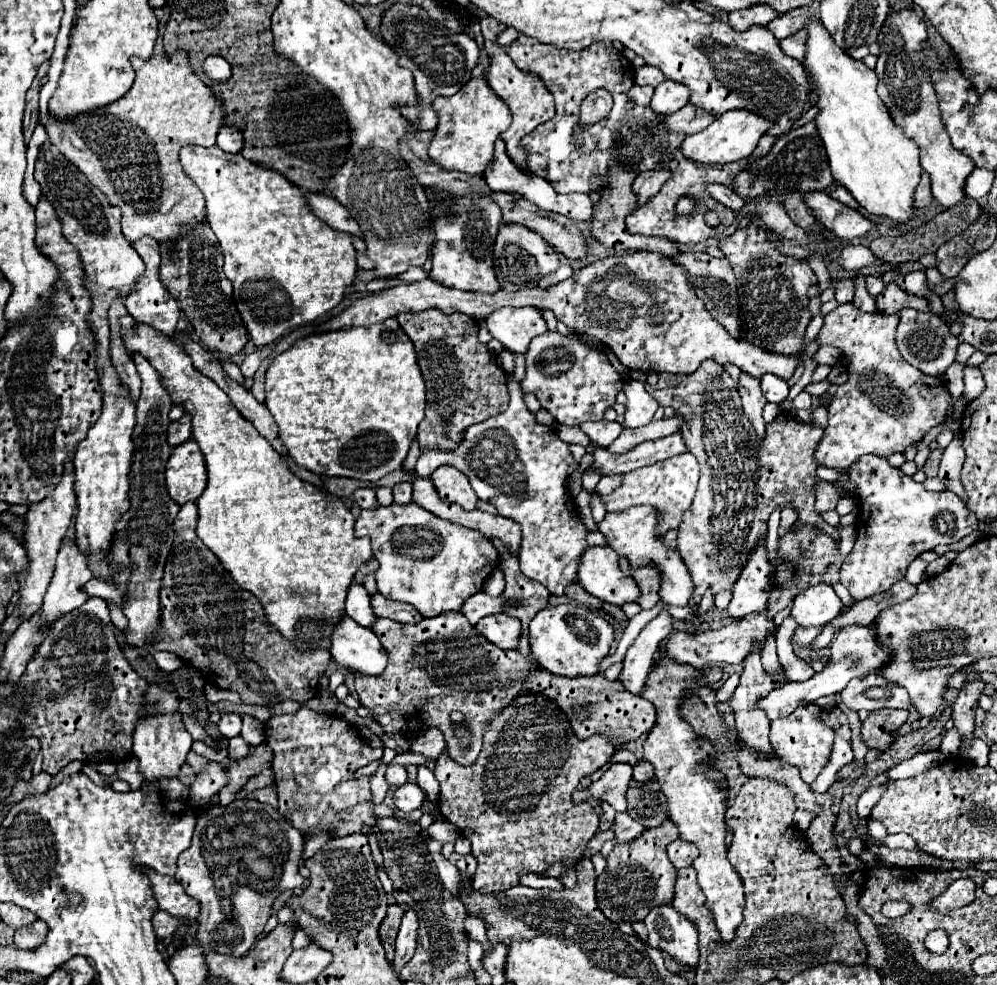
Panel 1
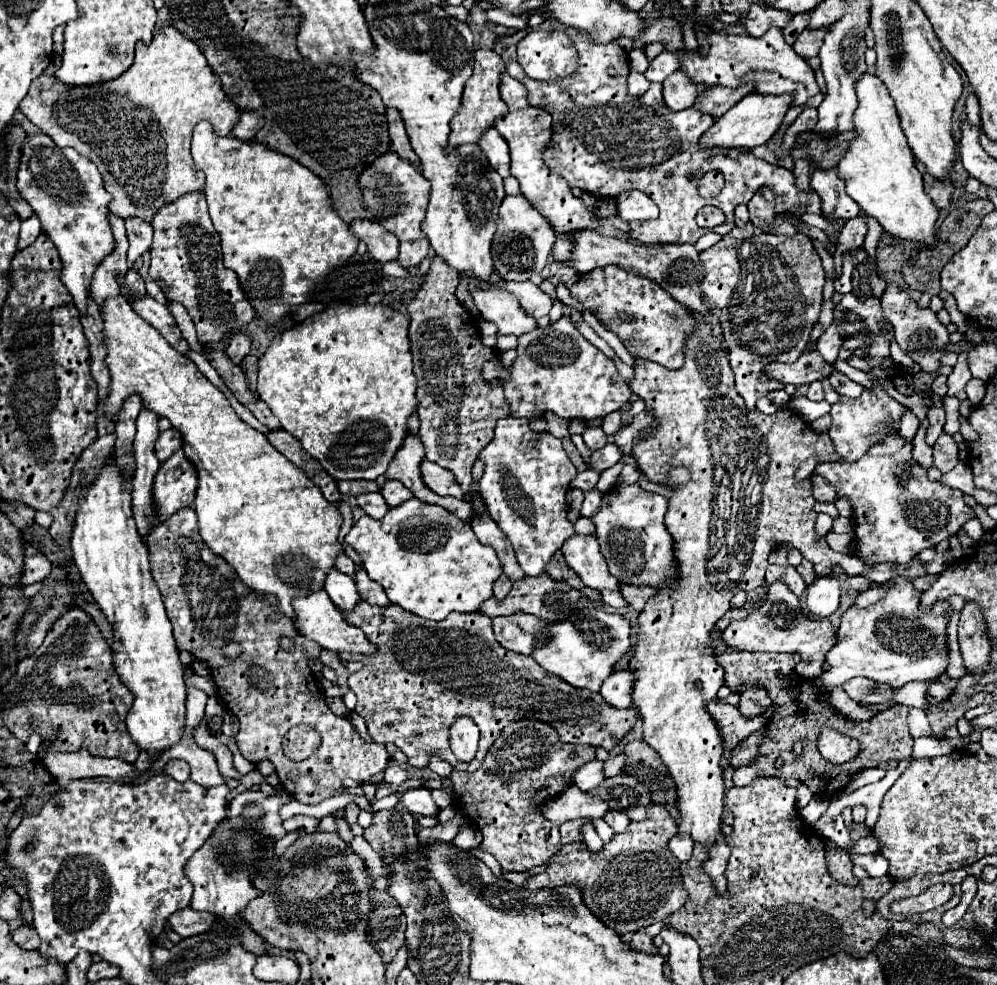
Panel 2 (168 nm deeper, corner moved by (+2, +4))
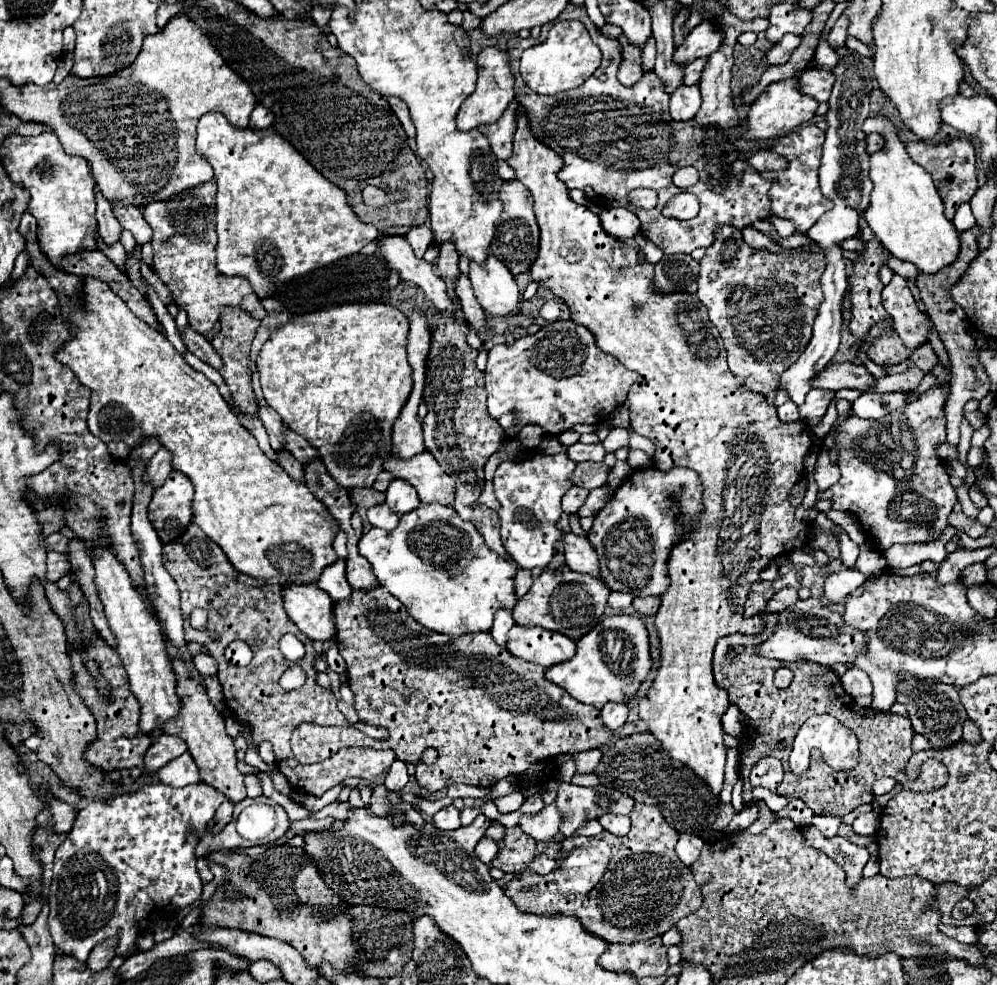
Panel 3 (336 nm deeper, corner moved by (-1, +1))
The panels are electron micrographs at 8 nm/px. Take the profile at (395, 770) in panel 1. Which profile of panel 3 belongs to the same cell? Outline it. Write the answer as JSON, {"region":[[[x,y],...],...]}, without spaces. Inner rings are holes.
{"region":[[[394,760],[388,774],[386,774],[386,780],[384,780],[384,786],[388,790],[394,790],[394,792],[400,792],[408,782],[408,772],[406,772],[406,764],[400,762],[400,760]]]}

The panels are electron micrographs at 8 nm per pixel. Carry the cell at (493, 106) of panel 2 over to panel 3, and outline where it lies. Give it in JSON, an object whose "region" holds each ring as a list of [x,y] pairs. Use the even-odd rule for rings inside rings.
{"region":[[[484,48],[476,56],[476,64],[478,64],[476,90],[468,96],[468,100],[462,104],[456,116],[456,126],[462,132],[474,130],[482,124],[494,124],[502,116],[502,112],[508,108],[508,104],[514,100],[514,74],[510,72],[506,52],[498,48]]]}

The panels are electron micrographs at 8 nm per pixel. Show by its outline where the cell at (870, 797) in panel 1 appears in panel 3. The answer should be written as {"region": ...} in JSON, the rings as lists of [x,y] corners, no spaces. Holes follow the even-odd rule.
{"region":[[[866,812],[866,814],[860,814],[852,828],[856,834],[862,834],[862,836],[868,836],[868,834],[874,834],[878,830],[878,820],[880,820],[880,814],[878,812]]]}

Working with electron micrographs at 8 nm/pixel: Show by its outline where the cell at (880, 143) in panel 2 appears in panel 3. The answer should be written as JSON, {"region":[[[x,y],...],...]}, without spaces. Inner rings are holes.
{"region":[[[878,112],[864,122],[864,132],[878,132],[884,138],[884,148],[870,156],[870,180],[874,184],[870,192],[870,204],[864,210],[864,218],[878,240],[888,252],[900,260],[908,260],[918,266],[920,272],[938,272],[952,264],[958,256],[960,242],[958,230],[944,216],[944,206],[932,178],[910,160],[904,142],[898,136],[890,116]]]}

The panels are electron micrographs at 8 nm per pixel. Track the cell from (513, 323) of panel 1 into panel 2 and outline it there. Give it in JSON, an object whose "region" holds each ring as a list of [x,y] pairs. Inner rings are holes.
{"region":[[[493,271],[491,277],[487,279],[487,289],[481,289],[475,281],[471,281],[469,285],[469,293],[479,309],[479,313],[483,315],[483,319],[497,323],[499,333],[503,335],[523,335],[529,333],[533,329],[537,329],[535,319],[531,315],[527,315],[519,301],[507,293],[503,289],[503,279]]]}

